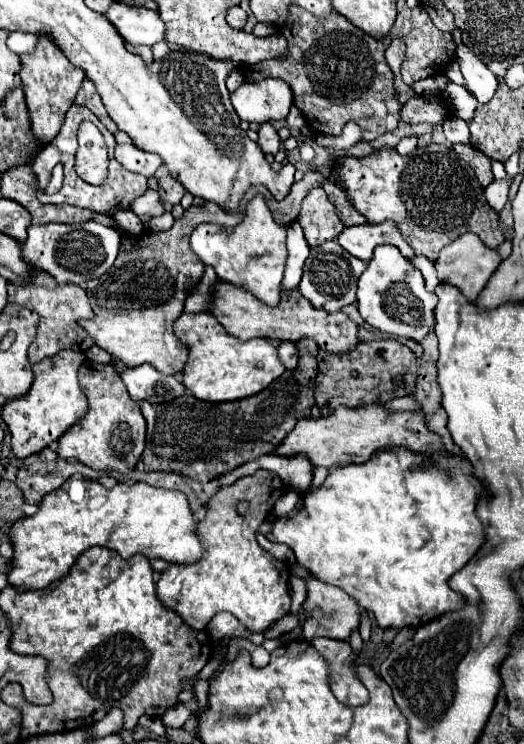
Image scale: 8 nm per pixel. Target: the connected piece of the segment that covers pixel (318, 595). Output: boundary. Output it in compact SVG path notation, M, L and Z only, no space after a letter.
M309 578L307 580L307 588L309 588L309 596L303 604L305 610L305 624L303 624L303 638L313 640L317 636L327 636L327 638L335 638L335 640L347 640L351 630L357 628L359 624L359 604L347 596L345 592L341 592L341 588L335 588L331 584L319 582L317 578Z

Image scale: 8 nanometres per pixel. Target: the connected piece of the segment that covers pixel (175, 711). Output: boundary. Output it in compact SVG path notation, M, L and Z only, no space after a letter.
M175 704L173 708L169 708L169 710L161 716L161 722L163 722L163 726L167 726L167 728L181 728L191 714L193 714L193 710L189 710L187 706Z

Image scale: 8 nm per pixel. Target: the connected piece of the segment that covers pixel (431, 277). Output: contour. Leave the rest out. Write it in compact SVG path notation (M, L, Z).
M415 256L411 262L413 262L413 266L415 266L415 268L419 268L419 270L421 270L423 280L425 280L425 288L427 288L429 292L433 292L433 290L437 288L437 284L439 284L439 278L437 278L437 272L435 272L433 262L431 262L431 260L427 260L425 256Z

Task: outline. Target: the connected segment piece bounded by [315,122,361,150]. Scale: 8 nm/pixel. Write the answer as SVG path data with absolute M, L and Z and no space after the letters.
M347 124L345 128L343 128L343 134L339 136L339 138L333 138L333 136L323 136L323 134L319 134L315 140L317 140L317 144L319 146L325 146L325 148L337 148L337 150L347 150L347 148L351 148L353 144L357 144L359 142L359 136L361 132L359 132L359 126L357 124Z

